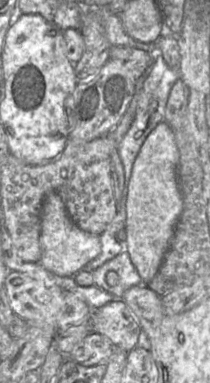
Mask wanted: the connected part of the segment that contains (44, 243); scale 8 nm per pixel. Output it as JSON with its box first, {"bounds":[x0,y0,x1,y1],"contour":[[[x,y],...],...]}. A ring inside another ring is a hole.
{"bounds":[39,192,101,277],"contour":[[[56,192],[48,193],[42,203],[39,263],[48,271],[63,277],[74,277],[101,253],[100,235],[79,228],[69,216],[62,198]]]}

